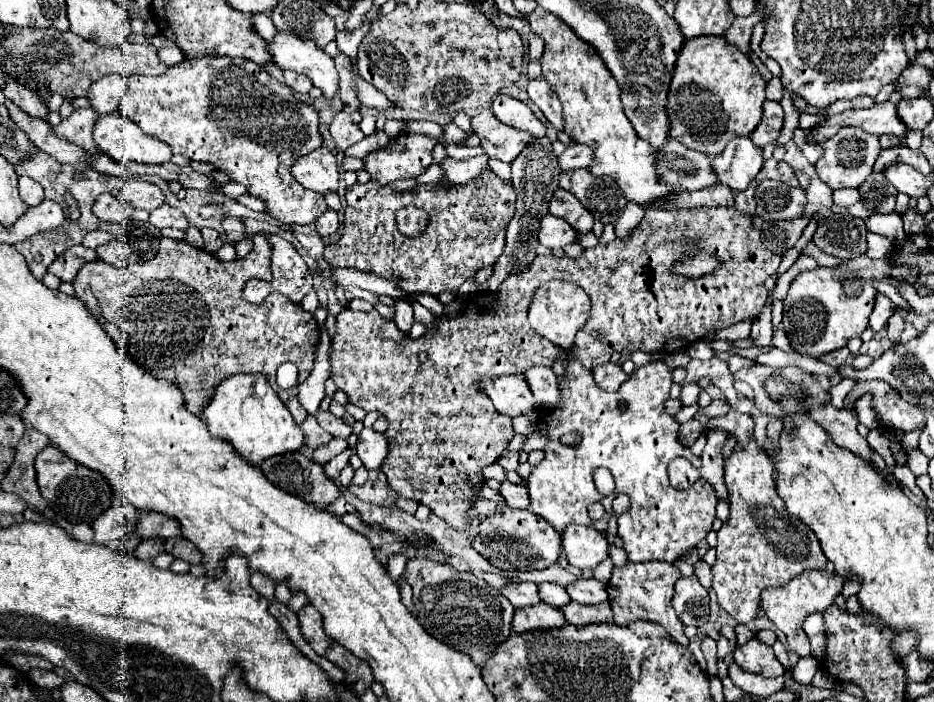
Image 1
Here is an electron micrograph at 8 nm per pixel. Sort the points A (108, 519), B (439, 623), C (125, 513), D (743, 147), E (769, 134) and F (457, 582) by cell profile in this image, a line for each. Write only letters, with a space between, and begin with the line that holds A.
A C
B F
D
E

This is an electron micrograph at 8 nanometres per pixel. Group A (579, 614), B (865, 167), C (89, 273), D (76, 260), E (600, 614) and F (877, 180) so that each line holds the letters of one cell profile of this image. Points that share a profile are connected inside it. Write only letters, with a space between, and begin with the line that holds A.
A E
B
C
D
F

